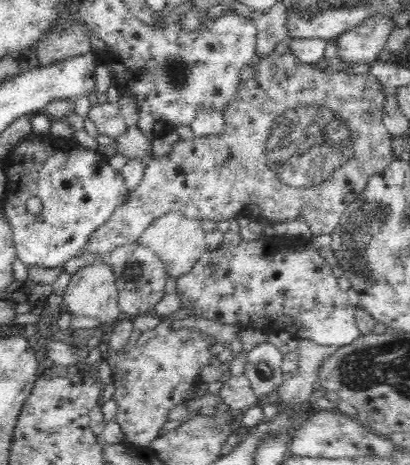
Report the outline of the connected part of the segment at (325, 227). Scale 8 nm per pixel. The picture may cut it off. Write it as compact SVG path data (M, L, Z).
M287 42L280 43L276 49L266 57L255 60L256 72L248 81L239 79L236 83L233 96L223 105L223 127L219 132L209 134L193 134L192 136L178 136L177 140L168 149L168 153L161 156L152 156L150 162L146 164L142 181L134 191L130 192L130 197L116 211L114 215L106 221L100 229L94 231L90 241L85 245L87 253L106 255L118 244L125 244L138 241L142 232L155 220L162 215L168 215L174 211L183 213L190 219L203 218L213 219L217 222L226 221L233 218L247 217L256 219L263 227L268 223L280 223L288 219L305 220L309 224L313 236L330 234L335 230L339 222L339 215L346 209L346 206L358 197L367 185L369 177L374 172L382 171L383 167L394 158L392 156L391 141L394 136L386 129L383 124L385 114L384 105L386 103L387 87L370 73L370 69L332 69L327 64L308 65L302 63L289 48Z

